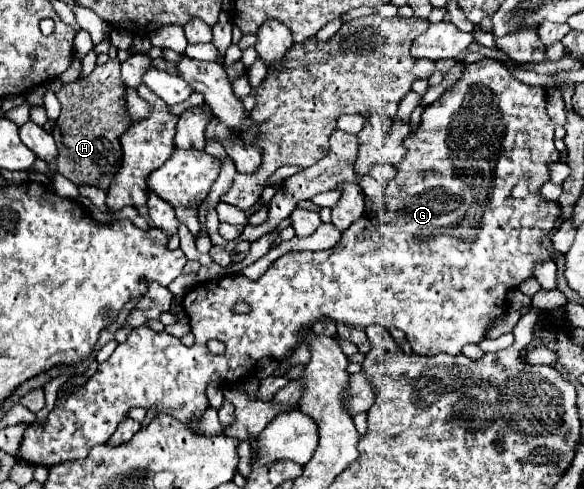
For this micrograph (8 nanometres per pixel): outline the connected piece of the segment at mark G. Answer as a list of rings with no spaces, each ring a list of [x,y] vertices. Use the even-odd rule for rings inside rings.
[[[482,59],[476,63],[470,63],[464,71],[464,75],[460,77],[460,81],[456,85],[452,85],[438,101],[434,101],[432,105],[428,105],[422,113],[422,123],[416,131],[412,131],[402,145],[406,147],[406,155],[404,159],[396,165],[396,177],[390,179],[384,185],[384,199],[378,203],[378,207],[370,213],[370,215],[362,215],[358,221],[354,221],[346,231],[342,231],[342,239],[326,251],[296,251],[296,253],[286,253],[284,257],[276,259],[268,271],[258,279],[252,281],[246,275],[224,275],[216,281],[208,281],[208,283],[198,283],[192,291],[186,293],[184,297],[184,311],[192,323],[192,333],[196,337],[196,343],[192,347],[186,347],[181,343],[181,340],[167,334],[166,332],[152,331],[150,327],[140,327],[140,329],[132,329],[132,333],[128,335],[128,339],[124,343],[120,343],[114,353],[98,365],[96,373],[80,387],[70,387],[70,389],[60,389],[58,391],[58,399],[56,399],[56,407],[52,409],[52,413],[48,415],[48,419],[44,423],[32,423],[28,425],[20,449],[16,453],[18,461],[26,461],[32,465],[58,465],[64,461],[76,461],[76,459],[84,459],[90,449],[94,445],[102,445],[108,443],[108,439],[112,437],[112,433],[116,431],[116,427],[122,423],[122,419],[126,417],[128,409],[132,407],[156,407],[160,413],[172,415],[182,423],[190,423],[190,419],[200,417],[202,411],[209,407],[208,398],[206,396],[206,387],[210,383],[220,383],[220,385],[232,385],[232,383],[248,383],[254,375],[256,375],[256,367],[258,361],[268,357],[268,359],[286,359],[288,355],[294,353],[294,349],[298,347],[300,339],[302,339],[302,331],[312,329],[312,325],[316,321],[334,321],[334,323],[346,323],[346,325],[354,325],[358,329],[366,329],[368,325],[382,325],[386,329],[396,327],[400,331],[406,333],[406,339],[412,347],[414,353],[418,355],[438,355],[438,353],[448,353],[448,355],[458,355],[462,351],[462,347],[466,343],[480,343],[486,335],[486,331],[492,327],[492,323],[502,317],[506,313],[506,297],[510,289],[516,289],[522,281],[534,277],[534,267],[540,263],[546,263],[552,259],[550,251],[542,245],[544,237],[550,237],[556,231],[556,221],[560,221],[562,215],[562,205],[558,201],[548,201],[540,195],[540,187],[550,179],[550,163],[560,161],[560,151],[554,147],[554,123],[548,117],[546,111],[546,101],[544,101],[544,89],[542,87],[532,87],[532,85],[524,85],[520,83],[516,77],[512,77],[512,73],[506,71],[506,67],[496,61],[496,59]],[[482,181],[538,181],[538,185],[482,185]],[[238,301],[244,301],[250,305],[248,313],[234,313],[234,307]],[[208,339],[220,339],[226,345],[226,351],[222,355],[212,355],[206,349],[206,341]]]

